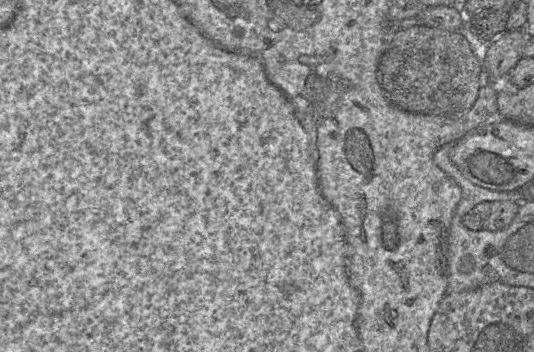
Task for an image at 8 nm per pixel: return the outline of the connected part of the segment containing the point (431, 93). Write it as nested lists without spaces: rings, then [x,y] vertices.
[[[427,25],[397,29],[389,37],[382,54],[377,79],[388,100],[396,107],[411,113],[441,116],[458,116],[468,111],[475,103],[482,86],[480,74],[483,64],[473,52],[470,42],[462,31],[448,31]]]

